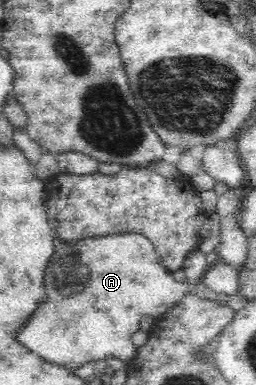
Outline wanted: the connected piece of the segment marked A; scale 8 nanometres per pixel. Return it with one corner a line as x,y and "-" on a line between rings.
123,232
118,234
109,234
106,236
93,236
86,237
83,240
77,240
76,242
64,242
61,249
55,249
49,265
45,269
45,301
38,303
35,309
35,313
31,313
29,321
17,331
17,341
23,343
27,349
36,353
39,357
43,358
49,363
55,365
62,365
67,369
77,369
89,361
97,361
99,359
107,359
107,357
116,357
121,361
129,364
135,357
137,357
138,347
133,344
131,337
139,329
139,319
142,315
151,314
155,317
160,317
164,313
171,311
185,295
191,289
191,285
187,282
176,281
171,272
169,272
163,264
159,261
157,254
155,253
155,246
151,244
151,240
147,239
147,236
137,232

